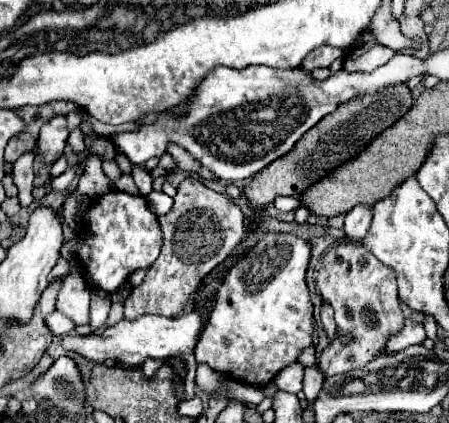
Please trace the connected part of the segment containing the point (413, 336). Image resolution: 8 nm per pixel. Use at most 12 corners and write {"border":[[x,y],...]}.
{"border":[[405,320],[401,334],[393,336],[385,352],[399,352],[425,340],[419,322]]}

